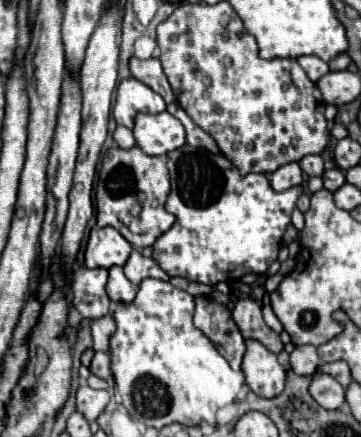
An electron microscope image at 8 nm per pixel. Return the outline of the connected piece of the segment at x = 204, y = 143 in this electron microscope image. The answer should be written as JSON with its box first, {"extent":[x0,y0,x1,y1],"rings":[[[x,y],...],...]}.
{"extent":[167,105,221,153],"rings":[[[167,105],[167,111],[171,113],[171,115],[175,115],[181,123],[183,123],[183,127],[185,127],[185,131],[187,131],[187,143],[189,145],[193,145],[193,147],[203,147],[203,149],[207,149],[207,151],[213,151],[213,153],[221,153],[219,151],[219,147],[217,147],[217,143],[215,143],[215,139],[211,137],[211,135],[207,135],[201,127],[197,127],[193,121],[191,121],[191,117],[177,105]]]}

